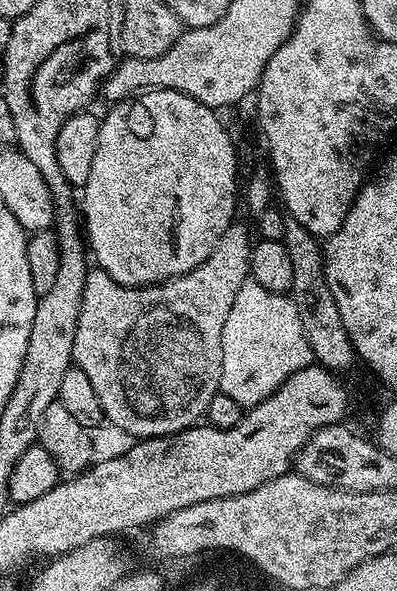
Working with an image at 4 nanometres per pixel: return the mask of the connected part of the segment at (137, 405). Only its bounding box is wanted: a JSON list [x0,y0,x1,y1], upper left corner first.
[72,223,252,439]

